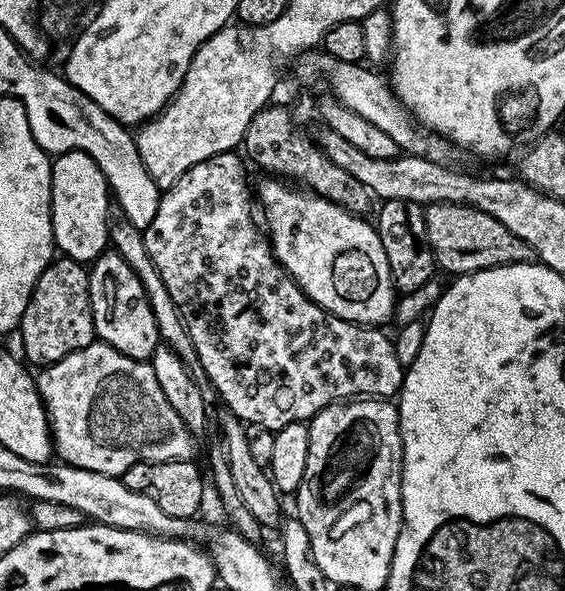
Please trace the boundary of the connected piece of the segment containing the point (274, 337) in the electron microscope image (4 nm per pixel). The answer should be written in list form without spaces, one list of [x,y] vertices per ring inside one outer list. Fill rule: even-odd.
[[[237,151],[232,152],[221,152],[220,154],[216,154],[212,158],[208,158],[204,162],[196,162],[196,166],[192,166],[189,168],[187,172],[183,176],[181,176],[177,182],[168,189],[165,189],[161,193],[160,199],[158,201],[158,209],[156,210],[156,214],[152,218],[152,222],[145,228],[143,231],[142,237],[144,238],[144,246],[148,250],[148,254],[152,258],[152,262],[156,266],[156,270],[160,274],[160,278],[164,282],[164,286],[168,286],[168,294],[172,294],[172,302],[176,302],[176,306],[178,307],[178,312],[182,316],[182,321],[186,324],[186,329],[188,330],[188,334],[192,338],[192,346],[196,346],[196,354],[200,358],[200,366],[204,370],[204,374],[206,375],[207,380],[209,380],[210,385],[214,388],[217,399],[219,401],[223,400],[226,405],[224,405],[225,411],[231,412],[234,416],[242,416],[244,410],[242,410],[242,396],[244,399],[250,403],[250,408],[254,412],[245,413],[244,420],[246,424],[255,424],[256,426],[264,426],[265,428],[272,429],[280,429],[284,426],[288,426],[292,422],[296,422],[297,420],[303,422],[309,422],[309,420],[315,416],[320,410],[324,410],[329,404],[337,404],[339,402],[345,402],[348,400],[353,400],[355,398],[362,397],[370,397],[370,398],[394,398],[399,395],[401,386],[402,386],[402,377],[404,375],[404,365],[398,361],[396,358],[396,350],[394,349],[393,339],[388,335],[385,336],[385,331],[379,330],[374,326],[363,326],[360,324],[353,324],[351,320],[341,320],[340,317],[334,316],[330,312],[326,312],[323,310],[316,302],[312,302],[308,297],[306,297],[306,293],[302,291],[301,288],[295,284],[294,280],[288,273],[286,269],[282,267],[281,264],[278,263],[277,258],[274,256],[273,247],[268,239],[267,233],[263,231],[260,227],[259,221],[258,224],[254,221],[254,212],[250,209],[250,200],[252,204],[252,184],[250,188],[250,184],[246,181],[246,168],[242,165],[243,157],[239,155]],[[242,288],[282,288],[279,292],[262,292],[259,296],[254,296],[250,300],[250,305],[247,308],[242,308]]]

